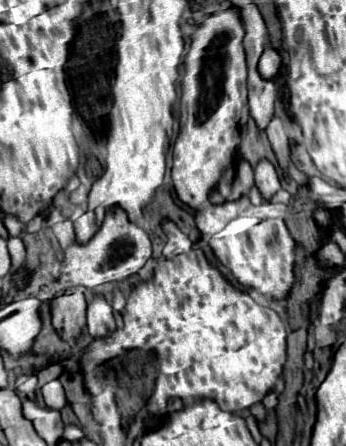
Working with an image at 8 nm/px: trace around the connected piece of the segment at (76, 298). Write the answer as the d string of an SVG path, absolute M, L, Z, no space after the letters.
M81 289L73 293L63 293L51 301L53 327L65 341L79 337L79 333L85 327L85 311L87 299Z

